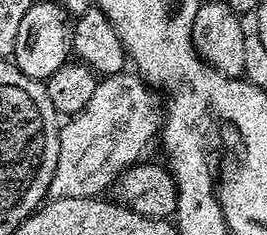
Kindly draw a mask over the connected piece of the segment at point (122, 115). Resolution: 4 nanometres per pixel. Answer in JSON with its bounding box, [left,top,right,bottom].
[48,73,164,199]

